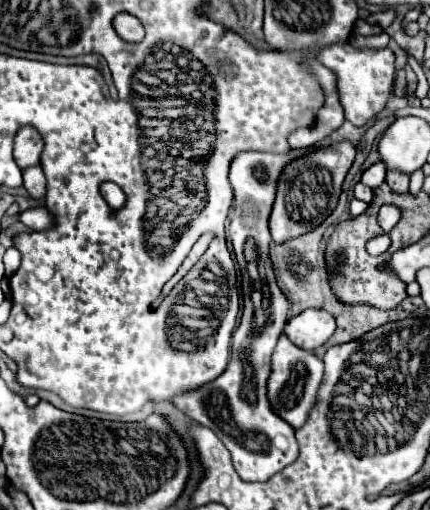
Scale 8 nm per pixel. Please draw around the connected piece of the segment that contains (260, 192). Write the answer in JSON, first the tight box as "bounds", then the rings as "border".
{"bounds":[173,146,317,482],"border":[[[317,146],[287,150],[283,154],[241,152],[233,160],[229,180],[235,190],[235,212],[229,224],[229,234],[241,270],[241,292],[245,300],[241,324],[233,334],[233,352],[225,372],[215,380],[173,398],[177,410],[219,436],[231,452],[235,472],[245,482],[265,482],[285,466],[293,464],[299,456],[295,430],[271,412],[265,396],[267,376],[271,374],[271,352],[289,320],[289,300],[277,286],[273,262],[269,258],[269,214],[275,202],[277,182],[285,166],[313,150],[317,150]]]}

